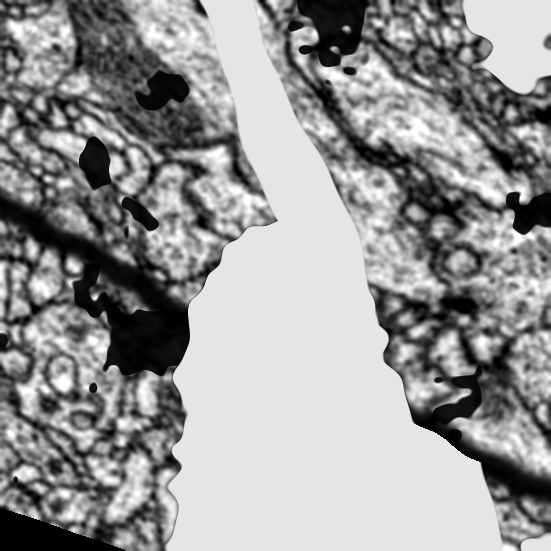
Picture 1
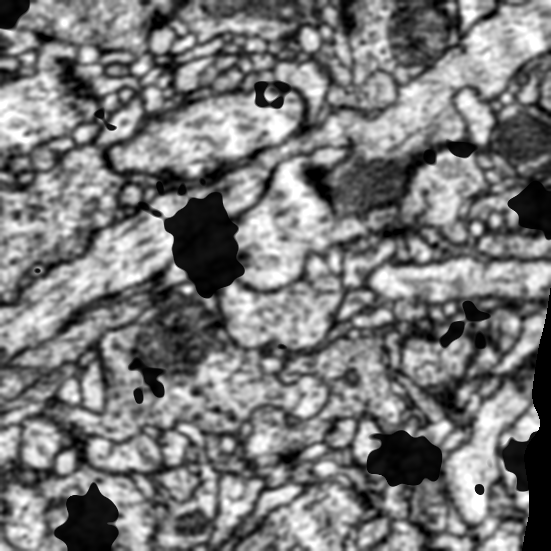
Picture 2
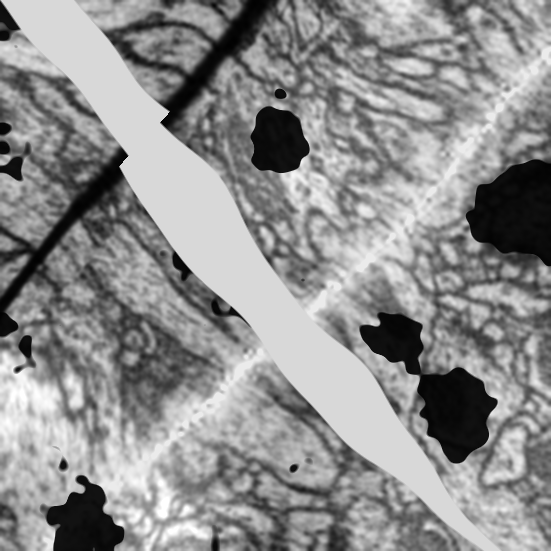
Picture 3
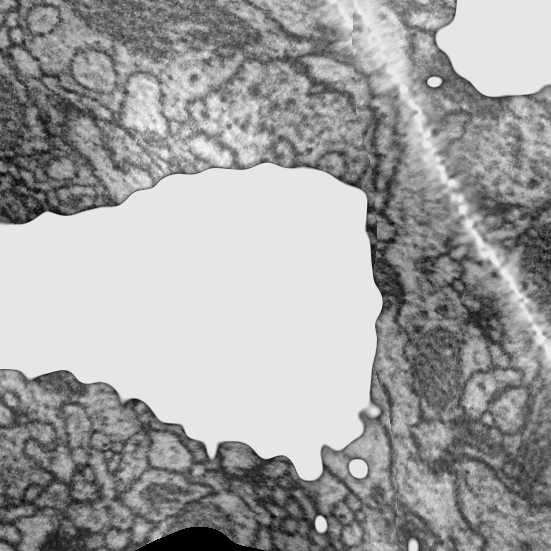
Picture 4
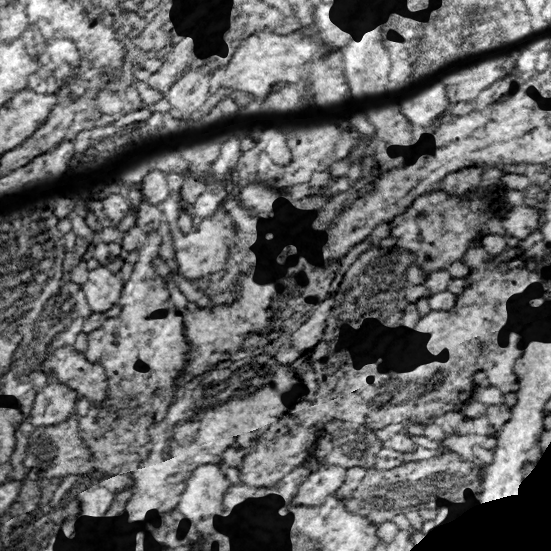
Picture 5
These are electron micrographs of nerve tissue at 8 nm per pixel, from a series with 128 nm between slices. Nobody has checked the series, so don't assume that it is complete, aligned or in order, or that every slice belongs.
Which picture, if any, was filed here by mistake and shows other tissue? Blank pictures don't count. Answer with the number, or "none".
none

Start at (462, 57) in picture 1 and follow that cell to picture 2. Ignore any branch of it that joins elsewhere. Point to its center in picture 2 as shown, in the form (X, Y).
(138, 69)

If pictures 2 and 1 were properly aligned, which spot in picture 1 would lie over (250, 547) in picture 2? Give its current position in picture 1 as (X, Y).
(109, 395)

